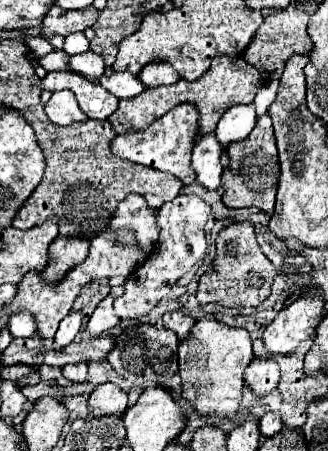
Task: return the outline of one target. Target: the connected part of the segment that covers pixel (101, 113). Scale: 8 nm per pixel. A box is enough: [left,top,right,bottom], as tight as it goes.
[40,70,118,120]

